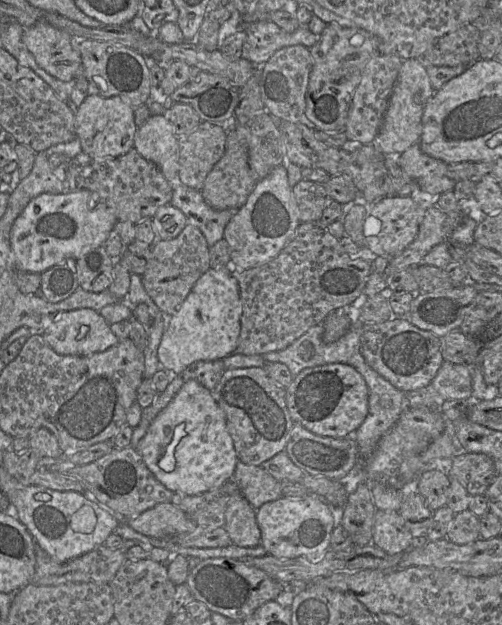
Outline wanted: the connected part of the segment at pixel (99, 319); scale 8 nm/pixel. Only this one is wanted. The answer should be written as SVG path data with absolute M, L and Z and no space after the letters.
M91 308L62 312L44 328L42 337L56 353L72 356L89 356L103 352L119 342L119 339L111 331L110 324L99 311Z

